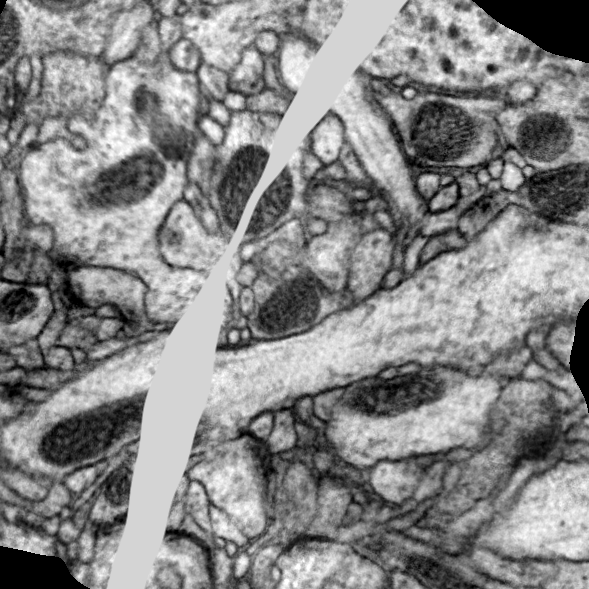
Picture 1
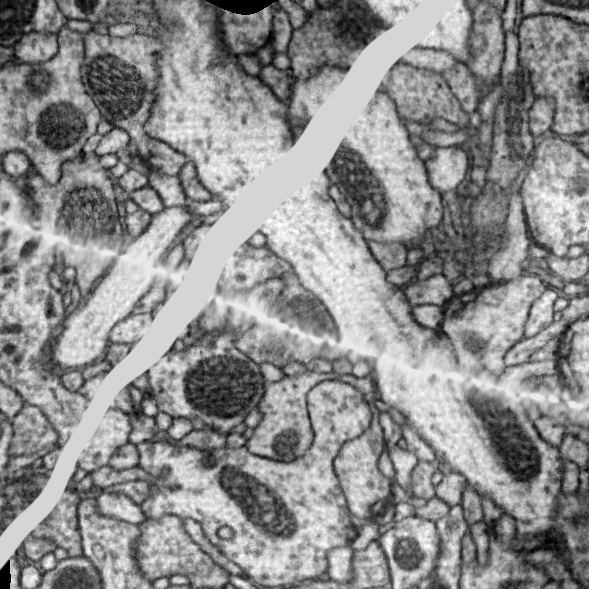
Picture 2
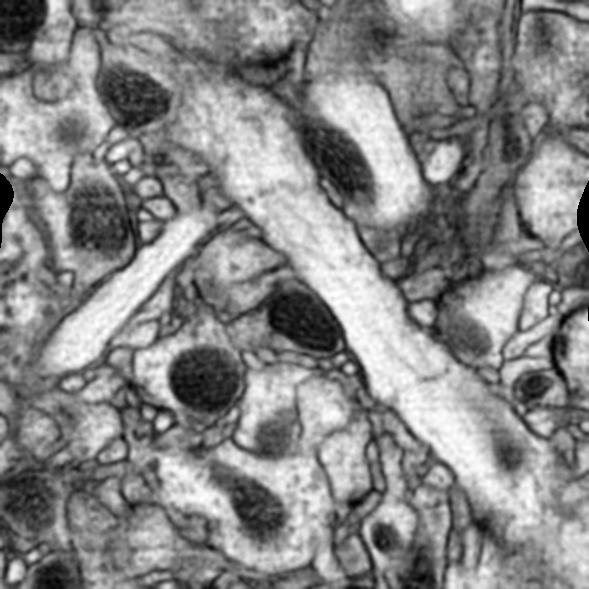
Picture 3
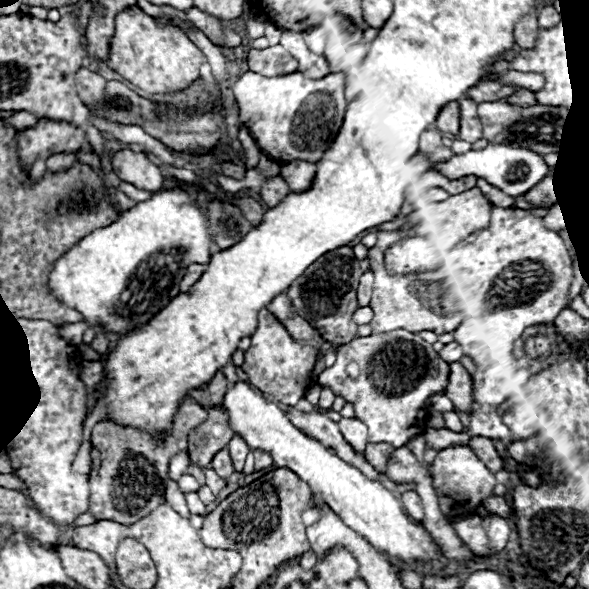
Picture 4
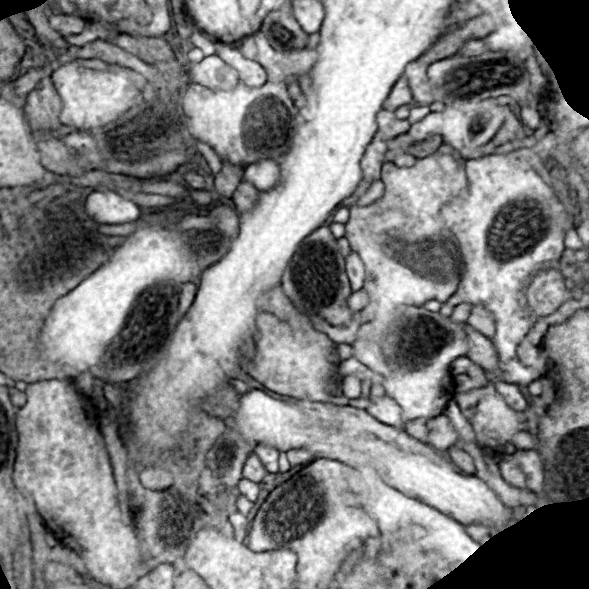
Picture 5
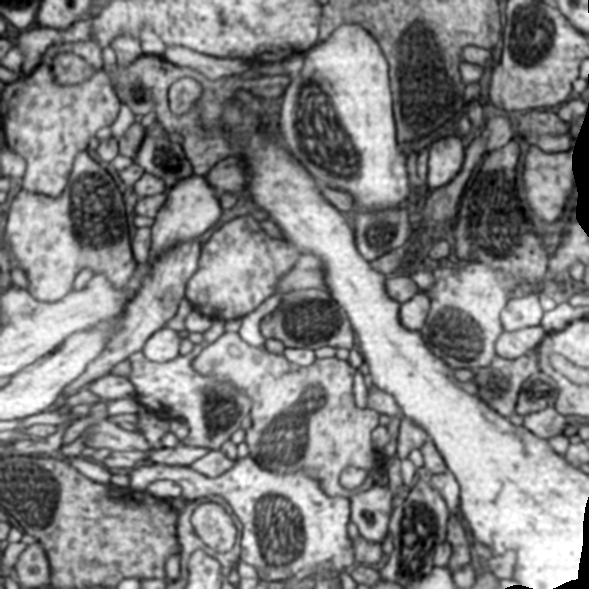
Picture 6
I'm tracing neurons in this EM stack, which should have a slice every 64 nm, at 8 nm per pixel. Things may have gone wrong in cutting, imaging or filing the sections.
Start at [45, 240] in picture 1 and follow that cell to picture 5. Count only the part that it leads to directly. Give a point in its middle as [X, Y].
[545, 147]

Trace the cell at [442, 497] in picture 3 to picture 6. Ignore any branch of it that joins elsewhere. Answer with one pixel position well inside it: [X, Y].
[446, 485]

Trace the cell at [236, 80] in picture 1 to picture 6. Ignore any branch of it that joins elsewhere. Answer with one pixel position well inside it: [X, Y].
[111, 388]

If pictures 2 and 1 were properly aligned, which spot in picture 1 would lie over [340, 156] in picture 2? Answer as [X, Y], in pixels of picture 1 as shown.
[443, 382]

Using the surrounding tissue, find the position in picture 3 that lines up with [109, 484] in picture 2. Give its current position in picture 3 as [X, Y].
[97, 477]

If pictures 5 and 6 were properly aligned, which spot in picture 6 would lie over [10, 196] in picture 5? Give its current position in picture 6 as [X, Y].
[484, 65]

